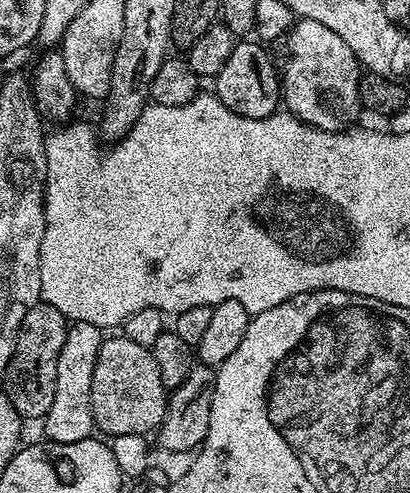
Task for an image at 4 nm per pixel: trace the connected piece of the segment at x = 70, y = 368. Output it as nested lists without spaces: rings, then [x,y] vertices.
[[[71,322],[66,329],[64,349],[60,349],[60,361],[56,361],[56,397],[52,397],[52,409],[46,414],[45,438],[52,443],[84,441],[95,434],[92,417],[92,373],[96,369],[96,357],[104,338],[103,328],[87,323]]]

